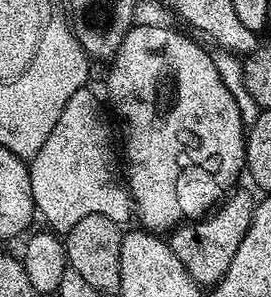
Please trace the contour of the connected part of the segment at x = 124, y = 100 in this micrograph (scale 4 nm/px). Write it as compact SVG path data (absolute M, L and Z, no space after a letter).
M137 22L129 28L121 37L121 44L111 57L113 65L109 68L109 100L113 103L113 112L121 119L121 132L125 135L125 152L123 148L123 172L127 177L127 187L129 196L133 199L136 219L141 219L146 229L164 230L172 229L180 222L189 222L194 218L201 218L206 215L234 187L233 179L237 175L242 175L245 168L245 138L247 135L246 125L243 123L239 107L235 98L227 86L223 84L223 79L219 78L219 73L214 62L209 57L206 49L201 49L192 35L184 31L176 32L176 27L165 27L163 25L149 25L146 22Z

